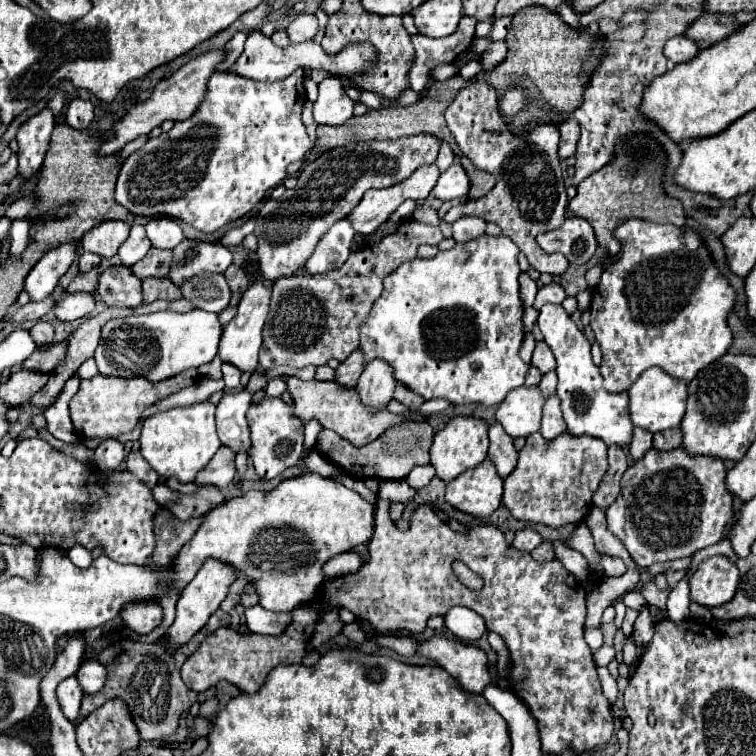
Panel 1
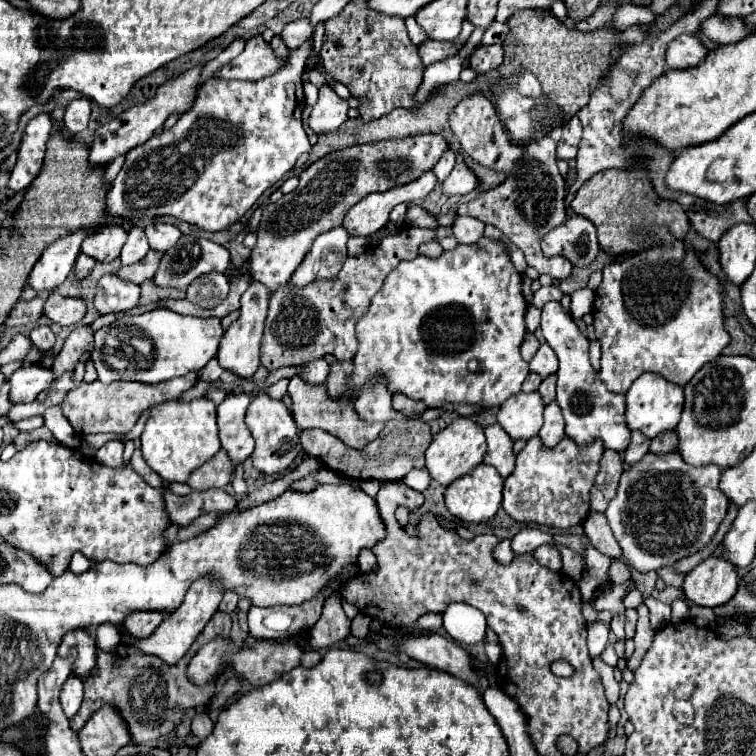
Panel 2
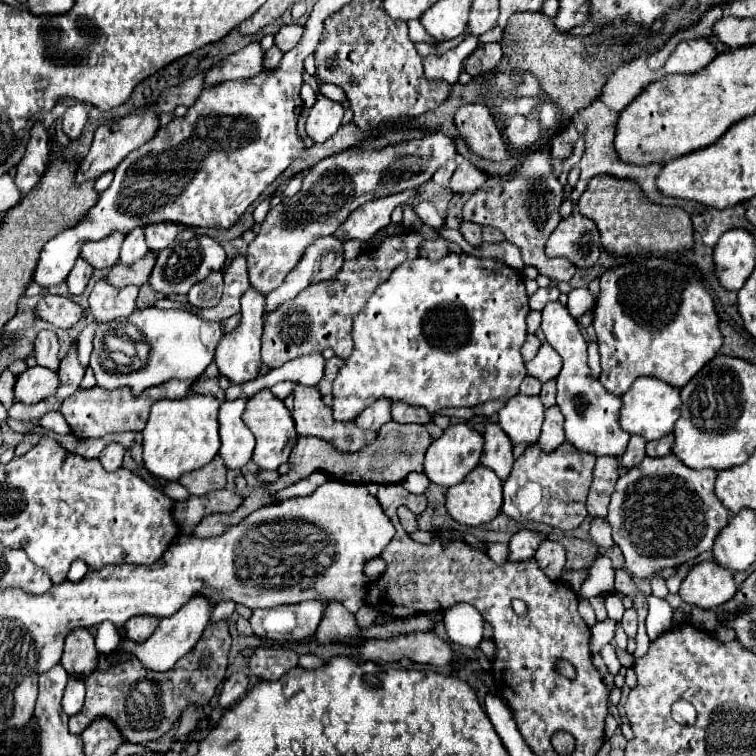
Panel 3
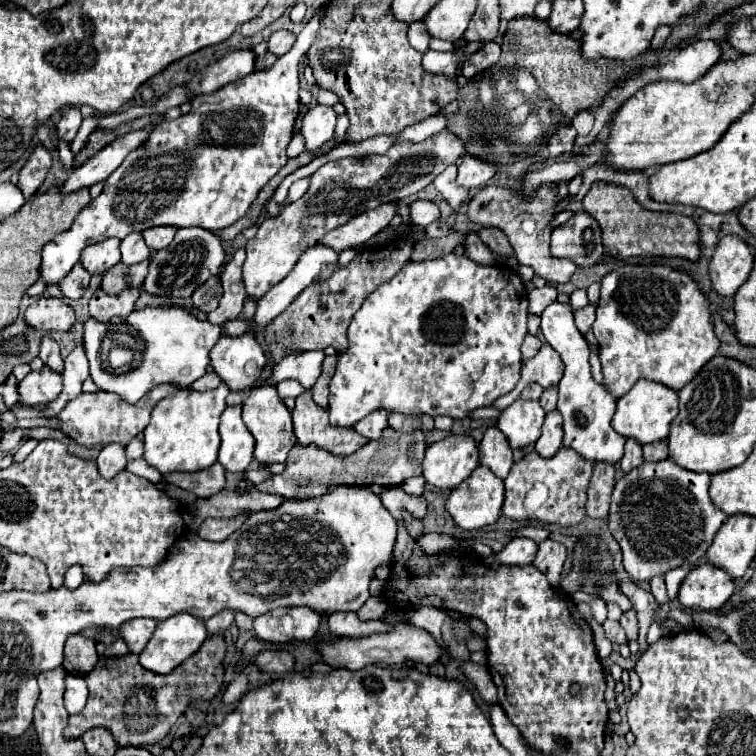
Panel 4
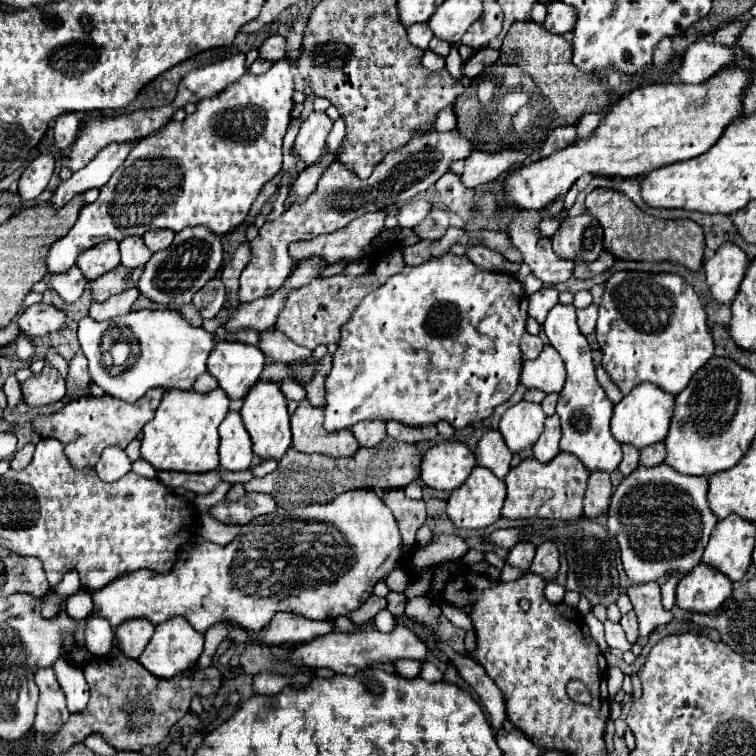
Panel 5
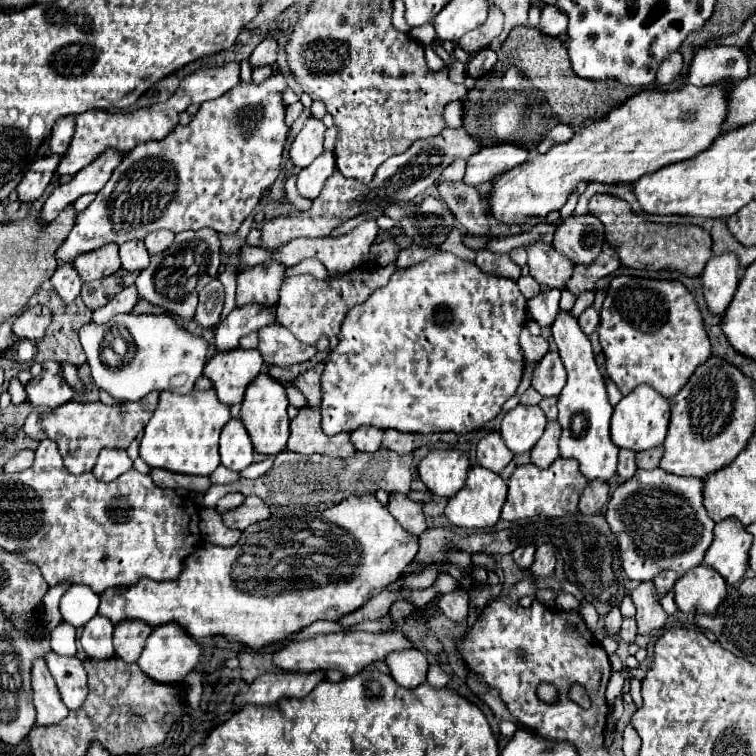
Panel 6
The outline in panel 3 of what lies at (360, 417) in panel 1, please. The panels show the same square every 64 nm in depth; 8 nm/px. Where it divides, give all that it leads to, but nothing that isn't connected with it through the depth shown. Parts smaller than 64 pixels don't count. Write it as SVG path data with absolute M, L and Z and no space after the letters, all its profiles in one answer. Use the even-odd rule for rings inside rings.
M298 384L296 390L294 390L294 410L292 410L292 418L294 418L294 424L296 424L296 432L298 436L316 436L320 440L326 440L330 444L336 446L336 450L340 452L358 452L360 448L368 446L374 442L376 434L372 432L362 432L360 428L356 428L354 422L350 424L338 424L334 418L332 418L332 408L324 406L318 390L314 386L302 386Z

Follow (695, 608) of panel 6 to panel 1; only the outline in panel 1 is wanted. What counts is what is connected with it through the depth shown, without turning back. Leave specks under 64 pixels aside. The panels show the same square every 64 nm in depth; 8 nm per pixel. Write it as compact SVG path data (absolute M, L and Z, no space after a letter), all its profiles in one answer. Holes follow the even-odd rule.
M712 556L700 562L694 574L690 574L690 600L706 608L722 606L732 600L738 580L740 572L736 564L732 564L726 556Z

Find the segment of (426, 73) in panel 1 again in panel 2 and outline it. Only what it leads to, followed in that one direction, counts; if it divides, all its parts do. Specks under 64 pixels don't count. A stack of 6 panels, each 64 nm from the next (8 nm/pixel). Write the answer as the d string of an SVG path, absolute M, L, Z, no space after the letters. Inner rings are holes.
M466 20L464 26L462 26L462 32L460 32L458 38L454 38L452 42L426 40L424 44L420 44L420 46L418 46L418 52L420 52L420 58L422 58L424 66L428 66L428 64L432 64L432 62L436 62L436 60L444 60L444 58L456 54L456 52L462 48L462 44L468 40L468 36L472 34L472 30L474 30L474 26Z

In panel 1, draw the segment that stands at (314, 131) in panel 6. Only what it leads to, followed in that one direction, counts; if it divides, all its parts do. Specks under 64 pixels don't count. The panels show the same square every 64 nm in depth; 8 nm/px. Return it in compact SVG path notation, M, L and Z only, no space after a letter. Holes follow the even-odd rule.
M328 76L320 82L320 94L314 102L312 118L318 126L340 126L354 110L354 102L346 96L338 76Z

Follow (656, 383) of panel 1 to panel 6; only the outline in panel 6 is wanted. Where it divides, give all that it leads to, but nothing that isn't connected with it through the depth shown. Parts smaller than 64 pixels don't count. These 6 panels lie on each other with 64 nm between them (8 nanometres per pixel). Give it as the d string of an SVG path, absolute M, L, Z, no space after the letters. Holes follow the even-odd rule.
M640 386L632 390L628 396L624 396L616 406L612 414L612 426L610 426L610 438L618 448L628 448L632 452L642 452L654 446L660 446L666 438L670 422L670 404L668 398L660 396L650 386Z

